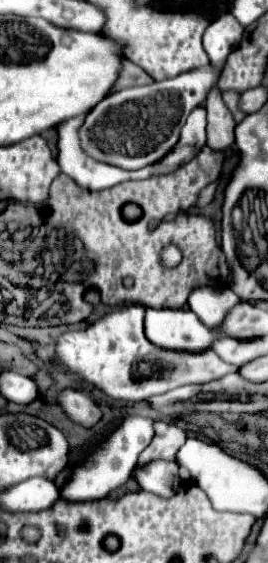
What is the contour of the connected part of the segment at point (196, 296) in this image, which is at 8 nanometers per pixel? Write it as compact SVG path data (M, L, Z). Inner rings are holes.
M197 287L189 295L189 309L211 329L219 329L237 303L241 303L241 299L231 289Z

